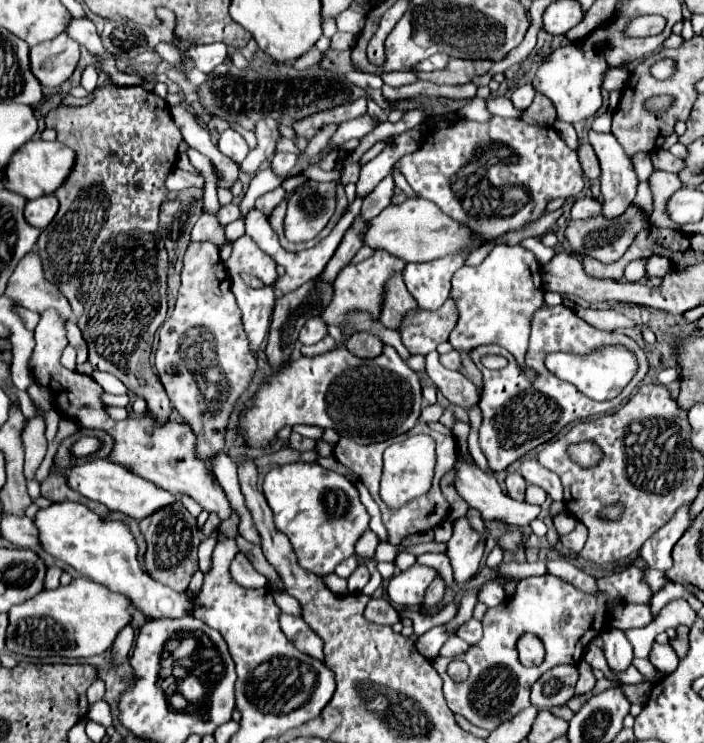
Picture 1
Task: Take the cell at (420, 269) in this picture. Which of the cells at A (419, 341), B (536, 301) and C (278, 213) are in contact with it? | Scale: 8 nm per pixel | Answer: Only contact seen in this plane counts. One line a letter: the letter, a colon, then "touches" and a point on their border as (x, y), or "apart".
A: touches (434, 310)
B: touches (451, 280)
C: apart

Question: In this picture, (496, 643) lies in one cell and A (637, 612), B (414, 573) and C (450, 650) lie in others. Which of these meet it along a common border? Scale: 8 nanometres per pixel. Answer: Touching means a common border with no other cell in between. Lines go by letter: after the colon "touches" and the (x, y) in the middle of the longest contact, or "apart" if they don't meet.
A: touches (622, 604)
B: apart
C: touches (464, 652)

